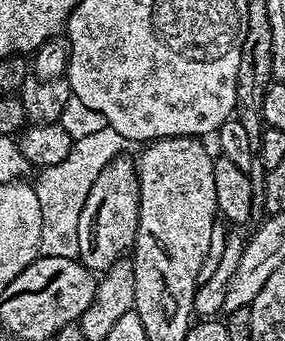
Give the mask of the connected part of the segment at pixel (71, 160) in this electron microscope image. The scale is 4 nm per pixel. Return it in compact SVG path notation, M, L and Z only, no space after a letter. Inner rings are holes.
M109 126L84 138L75 140L64 162L42 169L34 183L37 200L41 205L41 242L39 253L45 257L76 259L78 251L78 219L85 201L101 171L122 155L127 146L124 136Z

